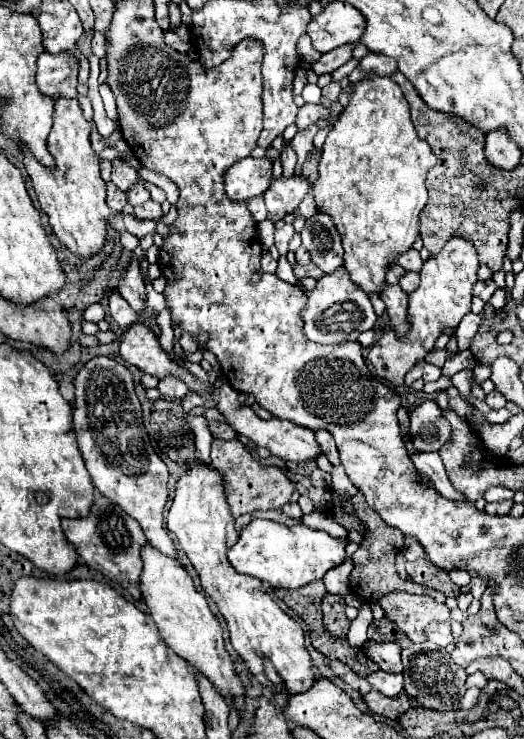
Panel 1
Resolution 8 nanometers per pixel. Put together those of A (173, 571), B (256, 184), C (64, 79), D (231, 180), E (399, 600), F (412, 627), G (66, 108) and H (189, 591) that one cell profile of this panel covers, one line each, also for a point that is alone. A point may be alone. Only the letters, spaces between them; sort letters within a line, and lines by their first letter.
A H
B D
C
E F
G

